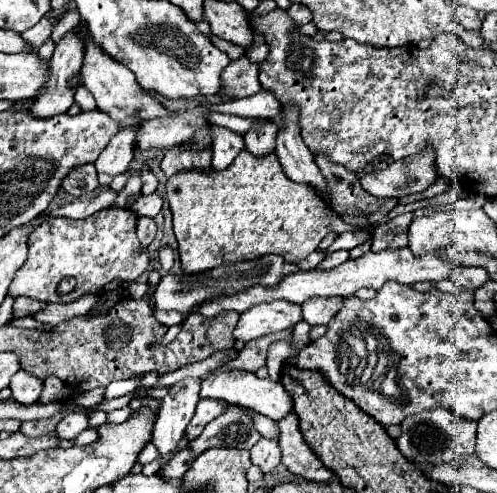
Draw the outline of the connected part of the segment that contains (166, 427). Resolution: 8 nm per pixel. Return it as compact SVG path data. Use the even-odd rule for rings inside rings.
M181 380L161 400L163 408L157 414L153 426L153 438L151 438L151 444L159 450L157 458L161 460L161 468L157 470L157 476L163 476L165 466L173 458L185 434L187 422L191 422L195 414L195 406L199 402L199 386L201 380Z

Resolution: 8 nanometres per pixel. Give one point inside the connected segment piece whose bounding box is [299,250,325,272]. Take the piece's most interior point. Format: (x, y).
(312, 260)

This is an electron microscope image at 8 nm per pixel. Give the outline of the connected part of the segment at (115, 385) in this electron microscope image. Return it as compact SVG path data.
M129 378L129 380L119 380L119 382L111 382L107 388L105 388L105 400L111 400L111 398L117 398L117 396L125 396L127 392L135 390L139 386L141 378Z

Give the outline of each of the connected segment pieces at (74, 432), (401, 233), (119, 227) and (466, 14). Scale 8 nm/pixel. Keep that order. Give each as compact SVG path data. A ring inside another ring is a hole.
M69 414L57 424L57 436L63 440L75 440L87 428L89 428L87 414Z
M401 214L387 224L375 228L373 232L373 252L389 250L389 248L405 248L407 246L407 228L413 220L413 214Z
M105 208L95 212L89 218L83 220L69 220L69 218L49 218L45 220L41 226L37 226L27 240L27 248L29 248L29 256L27 262L17 270L9 292L17 298L17 296L29 296L41 302L61 302L61 304L69 304L75 302L77 298L85 296L85 294L97 294L105 284L119 280L121 284L131 284L135 282L149 266L149 250L145 246L141 246L141 242L137 240L137 216L133 218L133 212L129 208ZM63 278L77 278L77 286L73 292L69 294L57 294L57 286Z
M459 8L457 10L457 18L459 18L459 22L467 28L467 30L479 30L481 28L481 20L477 18L477 12L475 10L471 10L471 8Z

